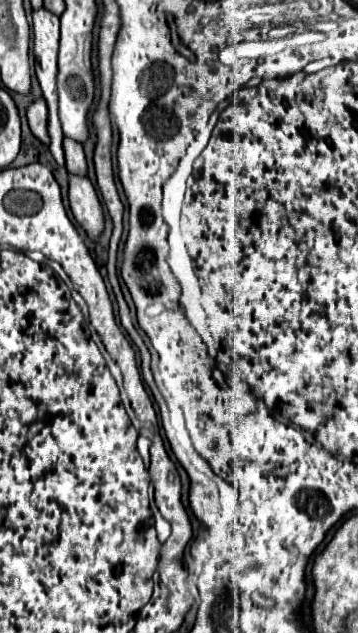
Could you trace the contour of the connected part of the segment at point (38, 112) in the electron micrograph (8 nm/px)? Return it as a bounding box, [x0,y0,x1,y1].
[27,99,49,145]

